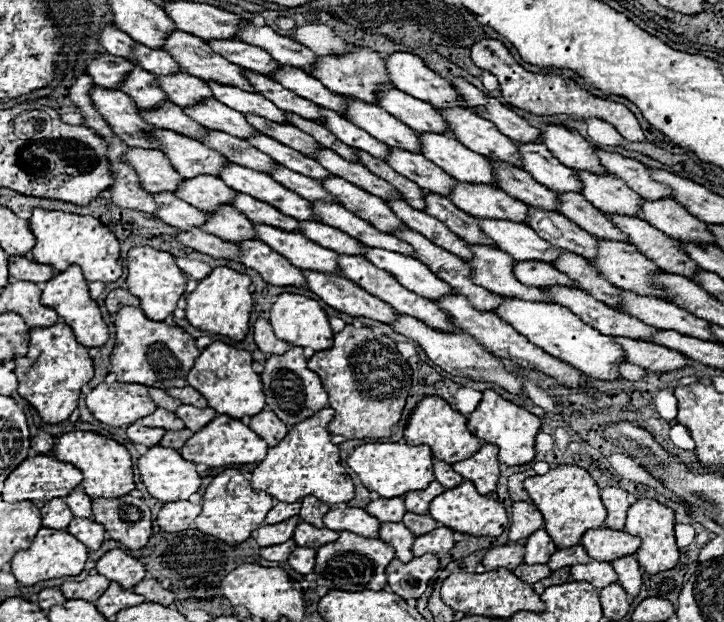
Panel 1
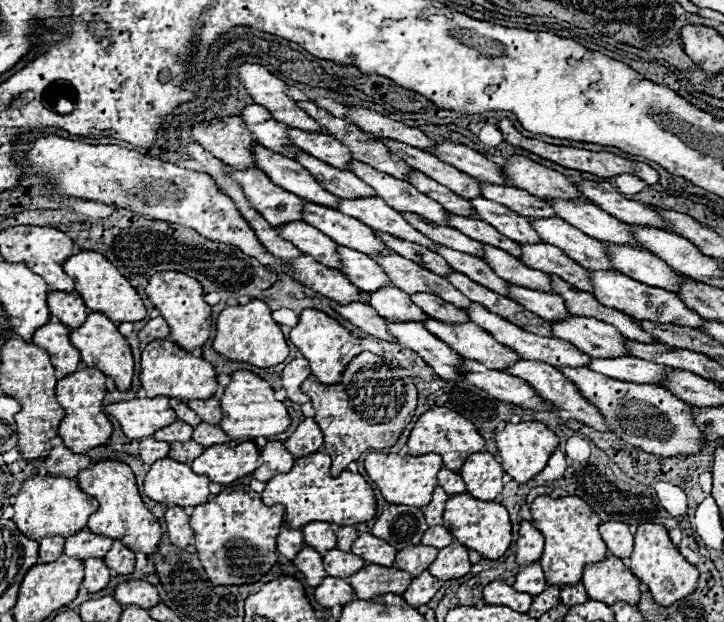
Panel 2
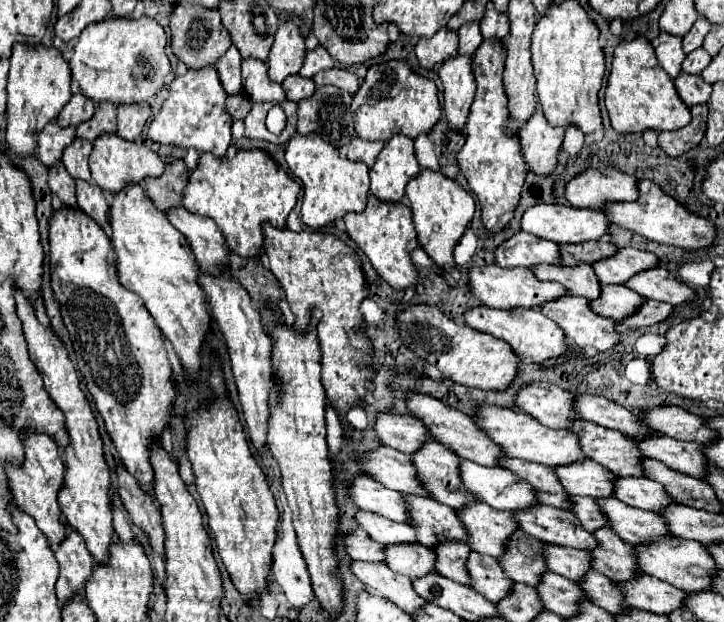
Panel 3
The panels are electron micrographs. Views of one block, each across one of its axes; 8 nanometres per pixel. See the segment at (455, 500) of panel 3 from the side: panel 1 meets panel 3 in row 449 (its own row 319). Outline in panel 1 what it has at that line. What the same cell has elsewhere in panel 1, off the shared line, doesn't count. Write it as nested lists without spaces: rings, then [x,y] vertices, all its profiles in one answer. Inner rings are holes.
[[[338,254],[338,268],[340,268],[340,272],[342,272],[344,278],[348,278],[348,280],[356,282],[358,286],[366,288],[372,296],[378,296],[382,302],[390,304],[396,312],[414,316],[414,318],[422,320],[426,326],[440,328],[440,330],[444,330],[444,332],[456,332],[456,326],[452,326],[452,322],[448,320],[448,316],[446,316],[444,312],[440,312],[438,306],[436,306],[432,300],[426,300],[426,298],[422,298],[422,296],[418,296],[418,294],[406,290],[392,274],[388,274],[388,272],[376,268],[376,266],[370,264],[364,256],[342,256],[342,254]]]

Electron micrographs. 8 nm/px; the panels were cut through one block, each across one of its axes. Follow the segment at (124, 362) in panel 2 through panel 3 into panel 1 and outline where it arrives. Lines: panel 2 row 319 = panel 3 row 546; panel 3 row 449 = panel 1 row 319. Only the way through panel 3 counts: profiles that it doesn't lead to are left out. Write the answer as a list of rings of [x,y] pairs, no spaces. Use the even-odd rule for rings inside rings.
[[[70,266],[64,272],[50,278],[50,282],[46,282],[46,288],[42,290],[42,304],[54,308],[70,324],[70,328],[76,334],[76,340],[82,346],[102,346],[108,340],[108,326],[102,320],[98,304],[88,296],[88,282],[84,280],[80,266]]]

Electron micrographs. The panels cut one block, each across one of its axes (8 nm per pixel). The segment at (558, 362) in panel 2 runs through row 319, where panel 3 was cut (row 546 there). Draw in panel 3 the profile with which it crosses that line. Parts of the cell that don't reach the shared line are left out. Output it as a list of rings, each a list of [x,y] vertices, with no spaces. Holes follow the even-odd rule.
[[[482,502],[468,504],[456,510],[456,514],[460,516],[466,528],[466,538],[470,548],[474,552],[482,552],[494,558],[502,554],[508,536],[516,530],[512,512],[494,510]]]

